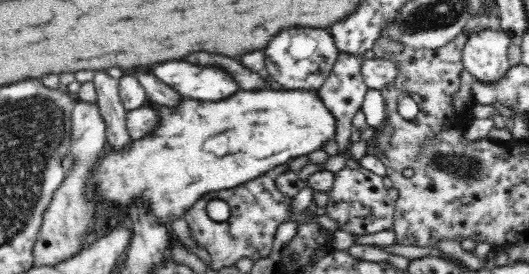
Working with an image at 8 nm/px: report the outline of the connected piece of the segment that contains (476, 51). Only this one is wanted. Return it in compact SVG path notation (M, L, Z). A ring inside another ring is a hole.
M503 30L471 32L462 49L464 69L481 82L496 82L509 69L511 35Z

